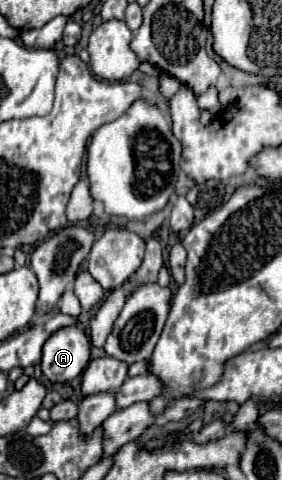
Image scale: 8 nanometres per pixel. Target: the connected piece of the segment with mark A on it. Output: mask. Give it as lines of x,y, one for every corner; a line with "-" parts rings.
79,327
55,331
45,347
41,371
49,383
65,383
83,373
91,359
91,341

